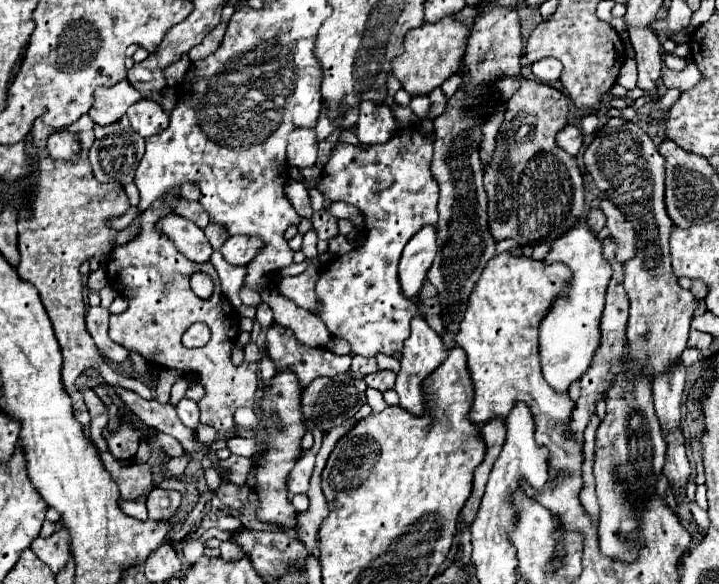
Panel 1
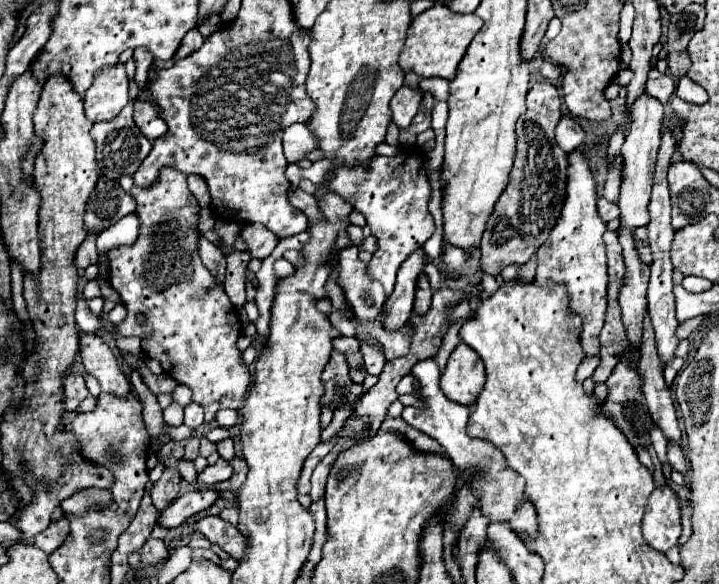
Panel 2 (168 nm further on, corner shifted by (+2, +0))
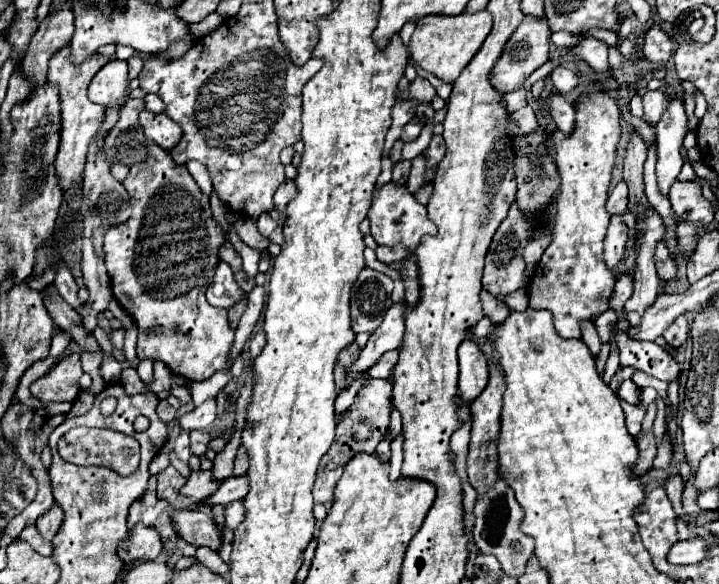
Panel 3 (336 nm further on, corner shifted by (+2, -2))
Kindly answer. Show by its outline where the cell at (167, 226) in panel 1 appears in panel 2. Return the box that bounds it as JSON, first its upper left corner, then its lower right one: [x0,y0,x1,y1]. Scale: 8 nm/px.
[198,235,226,281]

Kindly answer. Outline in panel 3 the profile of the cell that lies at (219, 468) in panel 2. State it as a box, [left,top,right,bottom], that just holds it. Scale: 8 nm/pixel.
[180,471,218,501]

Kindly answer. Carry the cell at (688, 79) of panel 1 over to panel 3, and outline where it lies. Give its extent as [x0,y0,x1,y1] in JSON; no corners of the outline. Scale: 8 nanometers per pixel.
[642,91,668,125]

